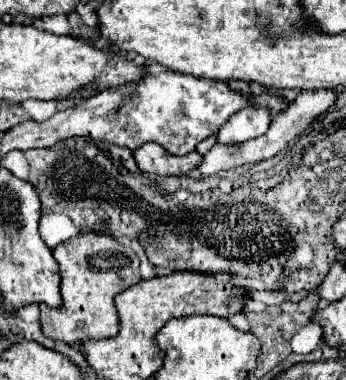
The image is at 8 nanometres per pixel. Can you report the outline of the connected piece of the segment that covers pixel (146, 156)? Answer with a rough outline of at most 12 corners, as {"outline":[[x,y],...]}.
{"outline":[[157,144],[133,156],[141,172],[183,176],[203,162],[199,152],[171,156]]}

